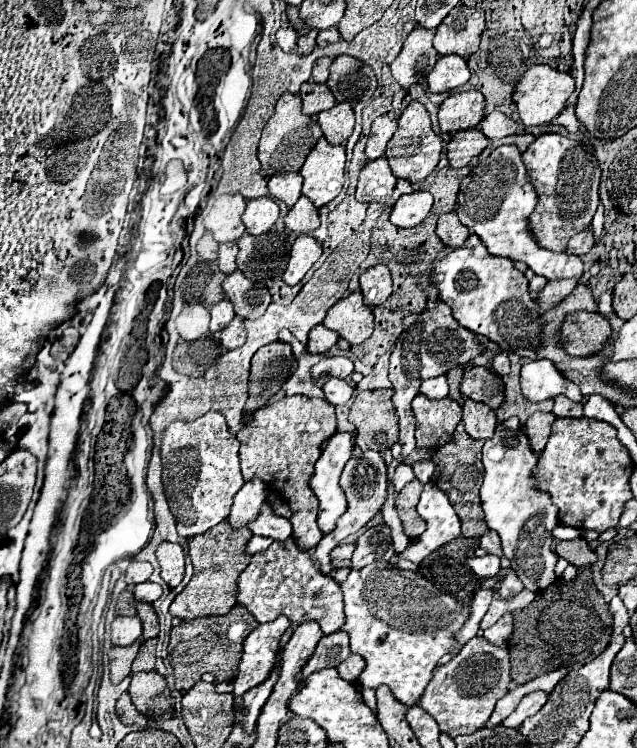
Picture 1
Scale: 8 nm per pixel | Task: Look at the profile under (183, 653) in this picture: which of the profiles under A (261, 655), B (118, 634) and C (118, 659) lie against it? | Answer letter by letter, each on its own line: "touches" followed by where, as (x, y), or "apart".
A: touches (242, 650)
B: apart
C: apart

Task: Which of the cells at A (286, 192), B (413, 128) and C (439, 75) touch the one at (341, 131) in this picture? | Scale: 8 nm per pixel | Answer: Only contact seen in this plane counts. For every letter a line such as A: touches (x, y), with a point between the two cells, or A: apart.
A: apart
B: apart
C: apart

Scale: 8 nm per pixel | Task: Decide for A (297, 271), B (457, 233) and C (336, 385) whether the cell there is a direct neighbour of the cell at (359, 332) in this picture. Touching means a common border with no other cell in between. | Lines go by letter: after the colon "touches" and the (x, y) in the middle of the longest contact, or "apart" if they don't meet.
A: apart
B: apart
C: apart

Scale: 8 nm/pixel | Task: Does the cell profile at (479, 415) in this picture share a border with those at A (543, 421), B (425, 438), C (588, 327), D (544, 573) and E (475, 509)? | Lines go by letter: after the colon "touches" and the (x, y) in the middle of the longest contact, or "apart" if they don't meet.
A: apart
B: touches (460, 413)
C: apart
D: touches (492, 434)
E: touches (469, 434)

